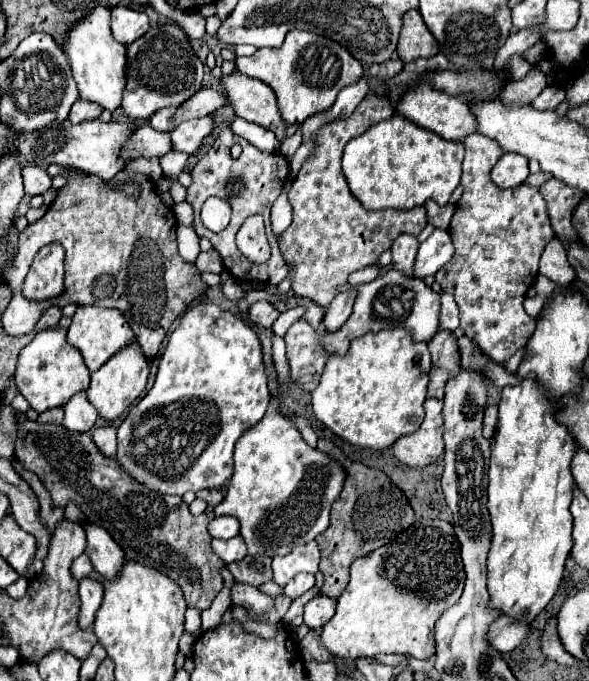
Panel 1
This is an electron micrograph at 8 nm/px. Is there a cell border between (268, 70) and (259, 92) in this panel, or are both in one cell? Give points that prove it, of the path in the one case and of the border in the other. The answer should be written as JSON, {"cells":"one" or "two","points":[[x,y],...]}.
{"cells":"two","points":[[236,71],[247,75],[247,77],[259,79],[259,81],[266,83],[273,89],[274,94],[277,96],[281,117],[283,117],[288,125]]}

